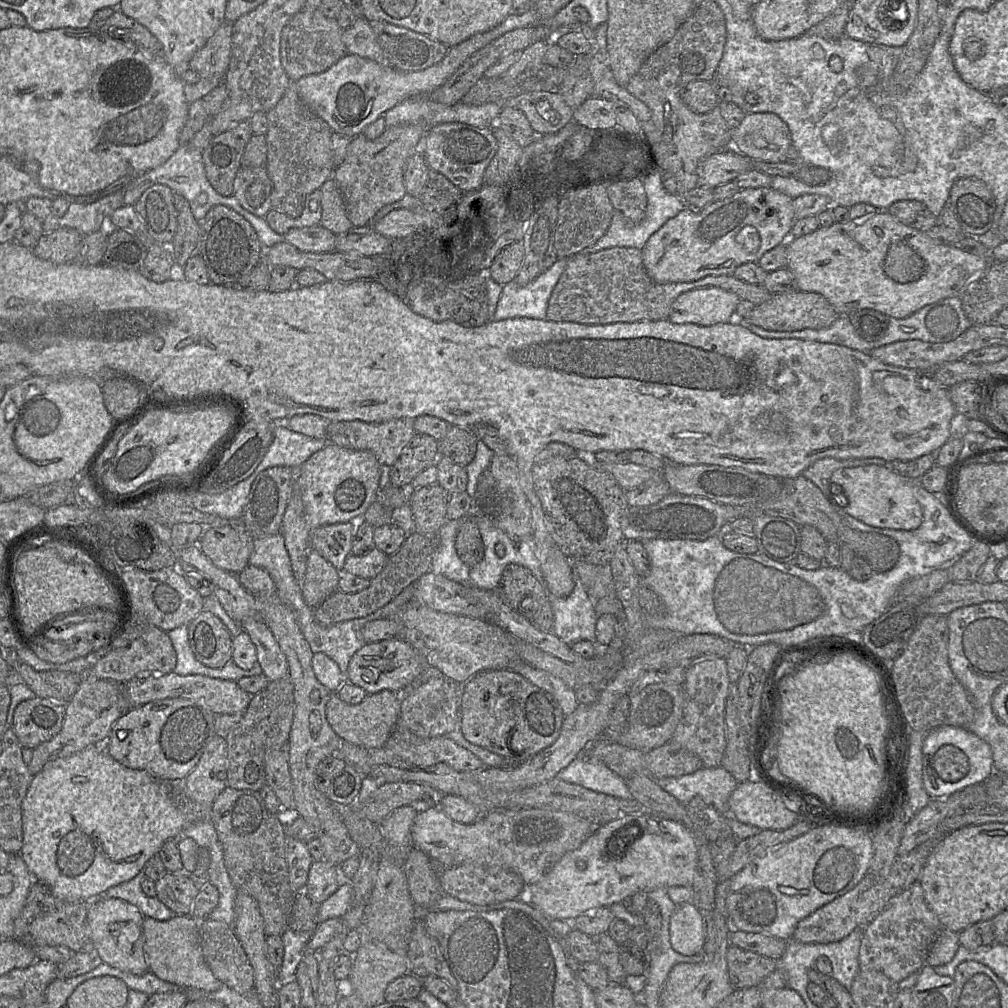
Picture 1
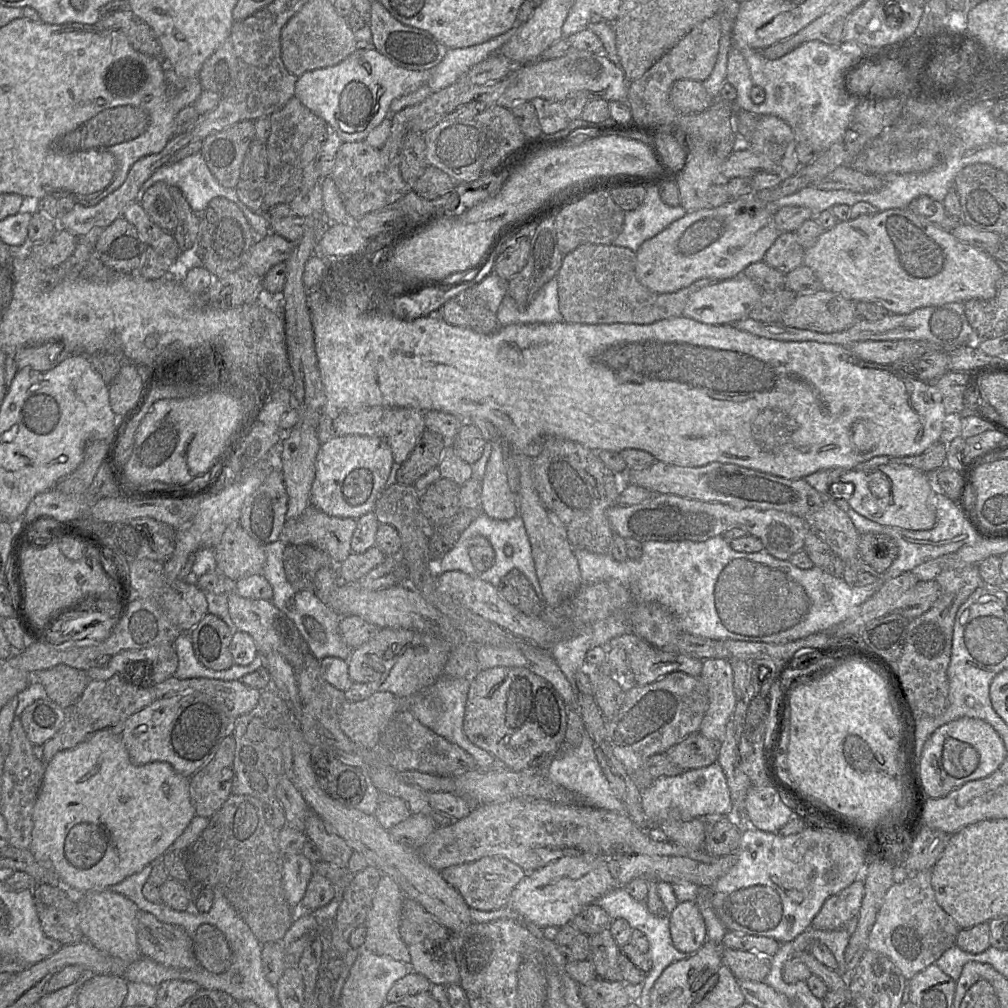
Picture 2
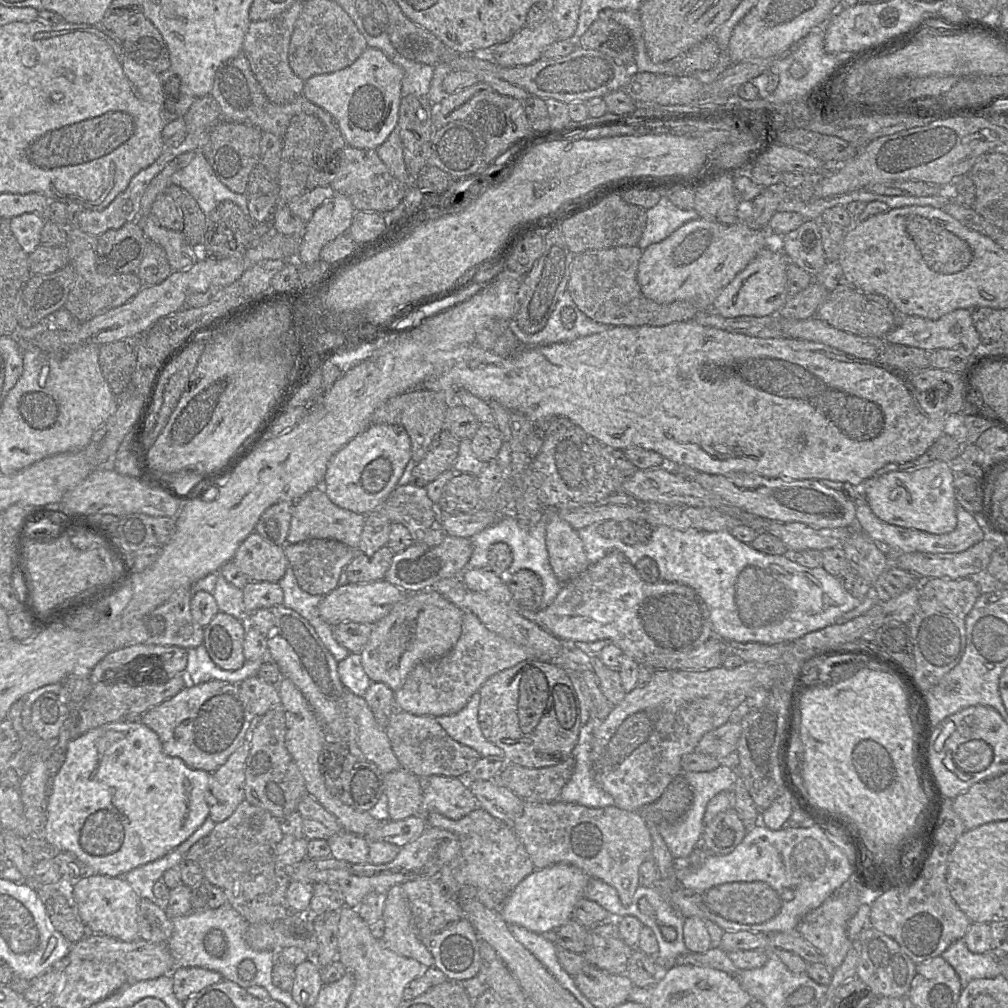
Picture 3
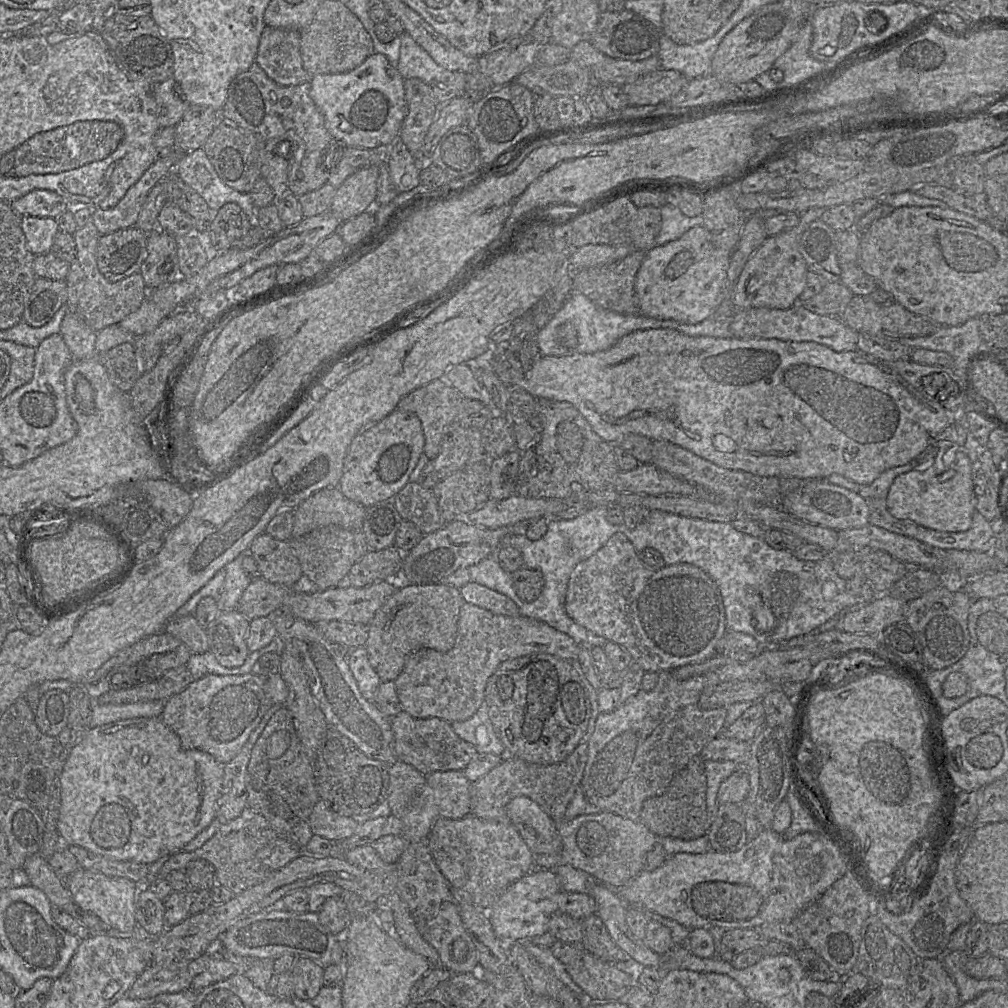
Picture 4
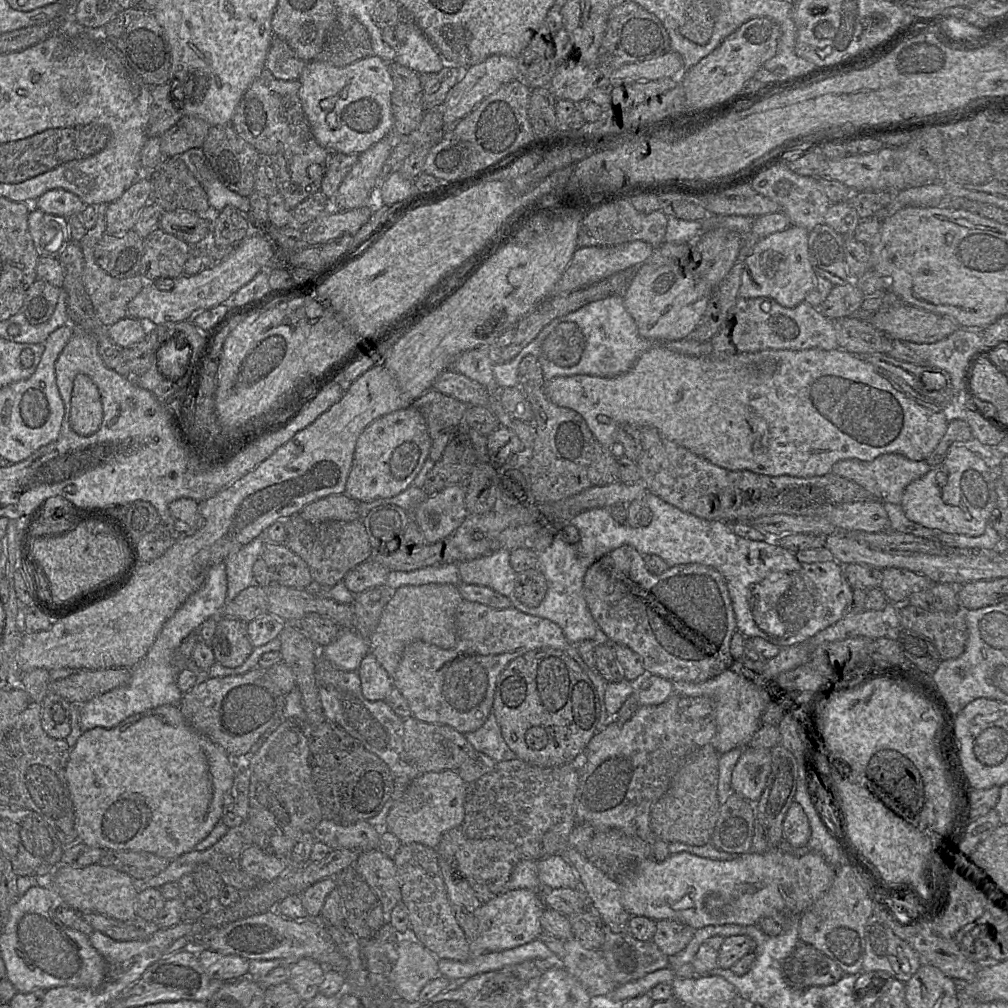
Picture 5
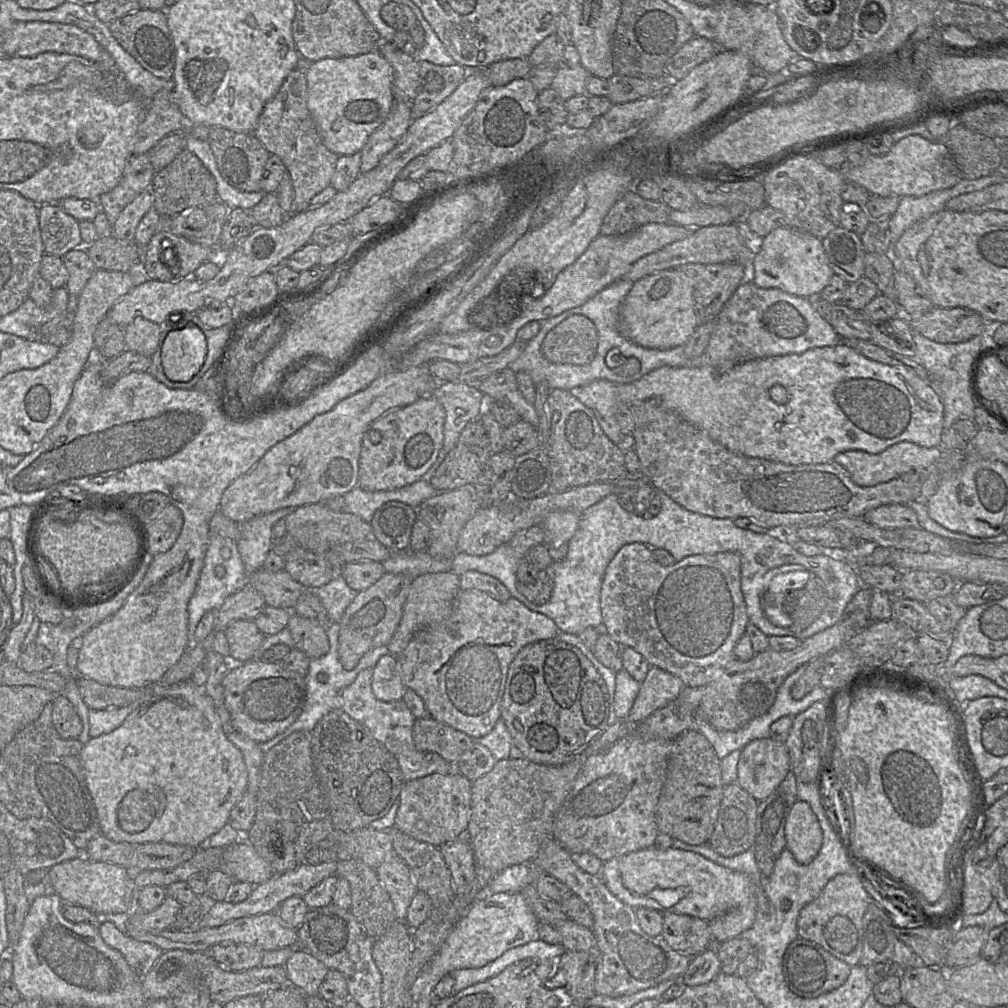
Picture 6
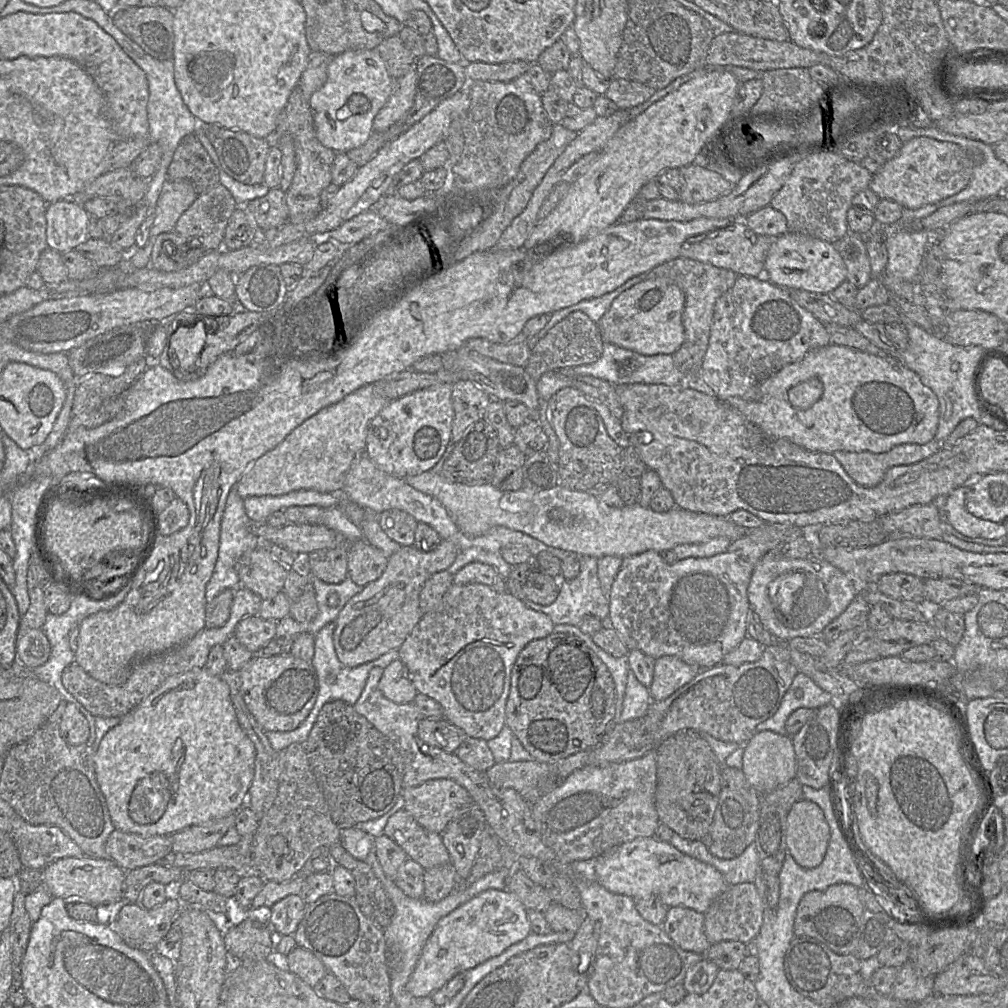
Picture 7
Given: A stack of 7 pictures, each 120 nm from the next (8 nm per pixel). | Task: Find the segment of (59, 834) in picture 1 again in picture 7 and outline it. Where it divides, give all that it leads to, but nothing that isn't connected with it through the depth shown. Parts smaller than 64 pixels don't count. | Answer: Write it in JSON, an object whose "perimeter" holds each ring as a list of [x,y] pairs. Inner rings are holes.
{"perimeter":[[[205,667],[169,676],[150,695],[143,699],[102,738],[94,755],[95,773],[105,796],[107,807],[116,830],[136,833],[145,837],[172,835],[187,827],[202,825],[212,820],[236,813],[248,798],[255,772],[255,746],[240,726],[230,697],[230,686],[222,676],[210,674]]]}

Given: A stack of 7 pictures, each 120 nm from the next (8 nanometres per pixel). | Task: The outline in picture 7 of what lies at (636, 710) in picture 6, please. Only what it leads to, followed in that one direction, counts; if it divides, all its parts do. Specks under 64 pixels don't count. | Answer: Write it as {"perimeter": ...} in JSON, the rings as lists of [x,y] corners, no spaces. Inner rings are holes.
{"perimeter":[[[662,656],[655,660],[653,681],[649,693],[652,701],[662,701],[690,682],[701,669],[691,666],[675,656]]]}

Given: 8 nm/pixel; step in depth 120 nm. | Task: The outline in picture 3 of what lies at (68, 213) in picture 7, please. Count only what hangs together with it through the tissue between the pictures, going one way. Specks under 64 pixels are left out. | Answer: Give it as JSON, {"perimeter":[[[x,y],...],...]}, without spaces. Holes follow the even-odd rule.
{"perimeter":[[[35,213],[10,219],[11,231],[26,254],[30,255],[40,245],[40,235],[45,223],[45,217]]]}

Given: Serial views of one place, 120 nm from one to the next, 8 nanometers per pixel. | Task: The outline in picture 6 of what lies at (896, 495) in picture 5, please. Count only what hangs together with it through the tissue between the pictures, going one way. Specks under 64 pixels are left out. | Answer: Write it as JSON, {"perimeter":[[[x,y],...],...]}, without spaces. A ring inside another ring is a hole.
{"perimeter":[[[900,442],[888,447],[879,454],[869,454],[860,450],[849,450],[837,454],[833,461],[844,467],[853,482],[861,487],[871,487],[885,483],[913,470],[931,470],[921,485],[917,500],[914,500],[926,505],[941,481],[936,471],[936,462],[940,456],[941,452],[938,447],[925,448],[911,442]]]}

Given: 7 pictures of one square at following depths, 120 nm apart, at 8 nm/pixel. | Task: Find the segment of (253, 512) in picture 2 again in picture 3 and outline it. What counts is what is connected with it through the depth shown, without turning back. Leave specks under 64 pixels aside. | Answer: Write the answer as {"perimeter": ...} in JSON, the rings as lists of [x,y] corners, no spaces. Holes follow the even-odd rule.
{"perimeter":[[[280,501],[268,507],[259,517],[255,532],[266,541],[285,546],[293,512],[293,502]]]}

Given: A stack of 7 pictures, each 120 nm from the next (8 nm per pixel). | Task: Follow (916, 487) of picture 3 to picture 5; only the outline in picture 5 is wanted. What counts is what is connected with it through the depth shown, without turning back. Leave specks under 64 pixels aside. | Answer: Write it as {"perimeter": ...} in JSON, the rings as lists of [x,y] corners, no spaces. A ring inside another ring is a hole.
{"perimeter":[[[952,445],[942,463],[905,488],[900,505],[906,517],[946,533],[982,535],[996,507],[996,463],[984,460],[966,445]]]}

